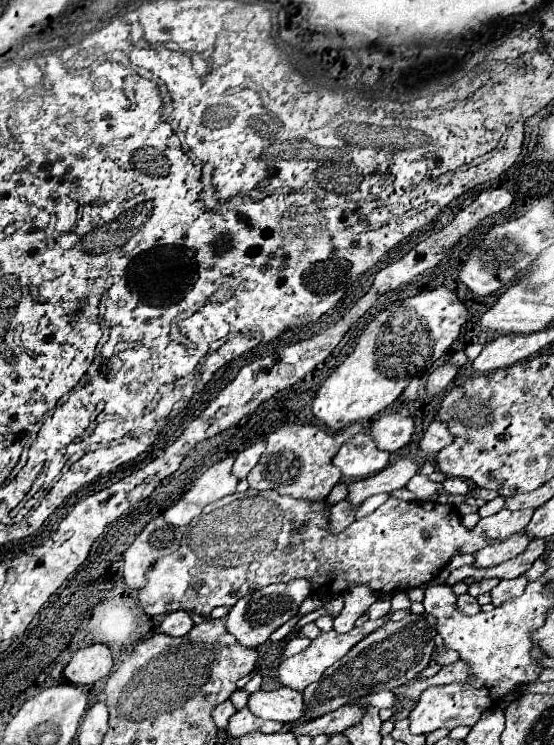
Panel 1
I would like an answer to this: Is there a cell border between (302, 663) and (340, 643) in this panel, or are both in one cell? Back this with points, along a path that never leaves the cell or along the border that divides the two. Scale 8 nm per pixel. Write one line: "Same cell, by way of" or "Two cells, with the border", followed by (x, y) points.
Same cell, by way of (314, 662)

